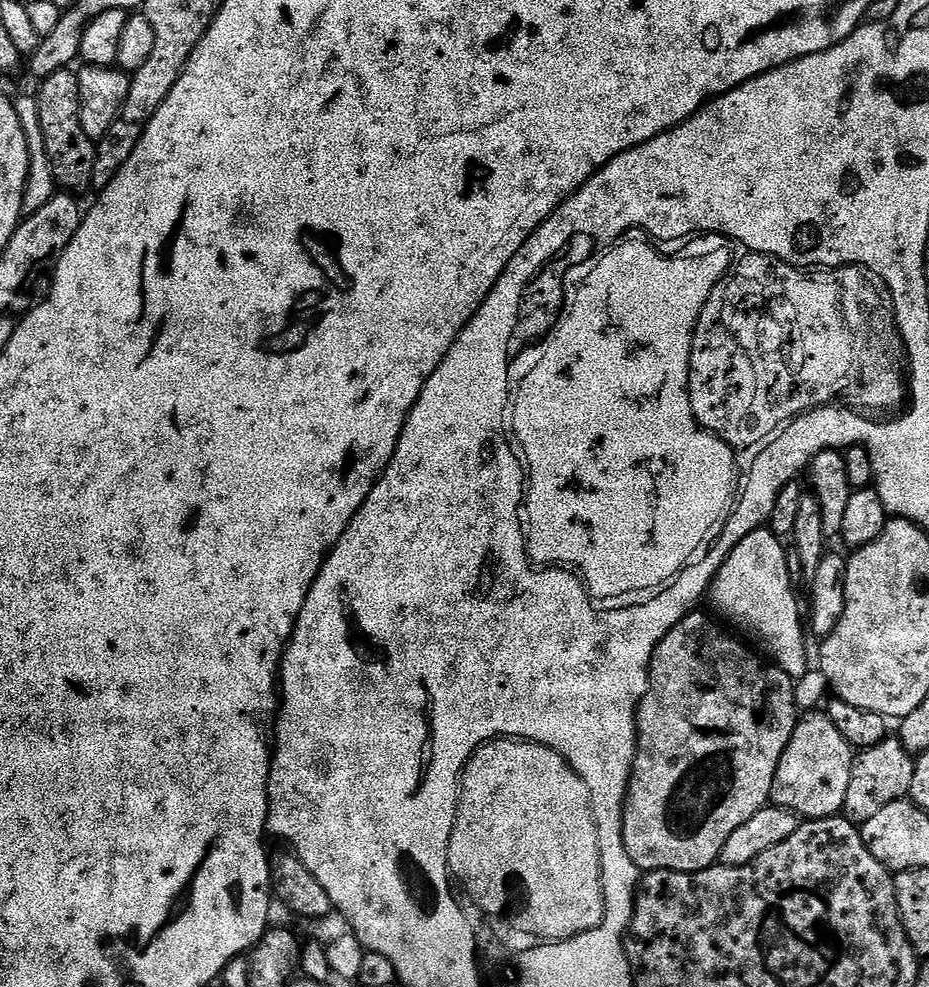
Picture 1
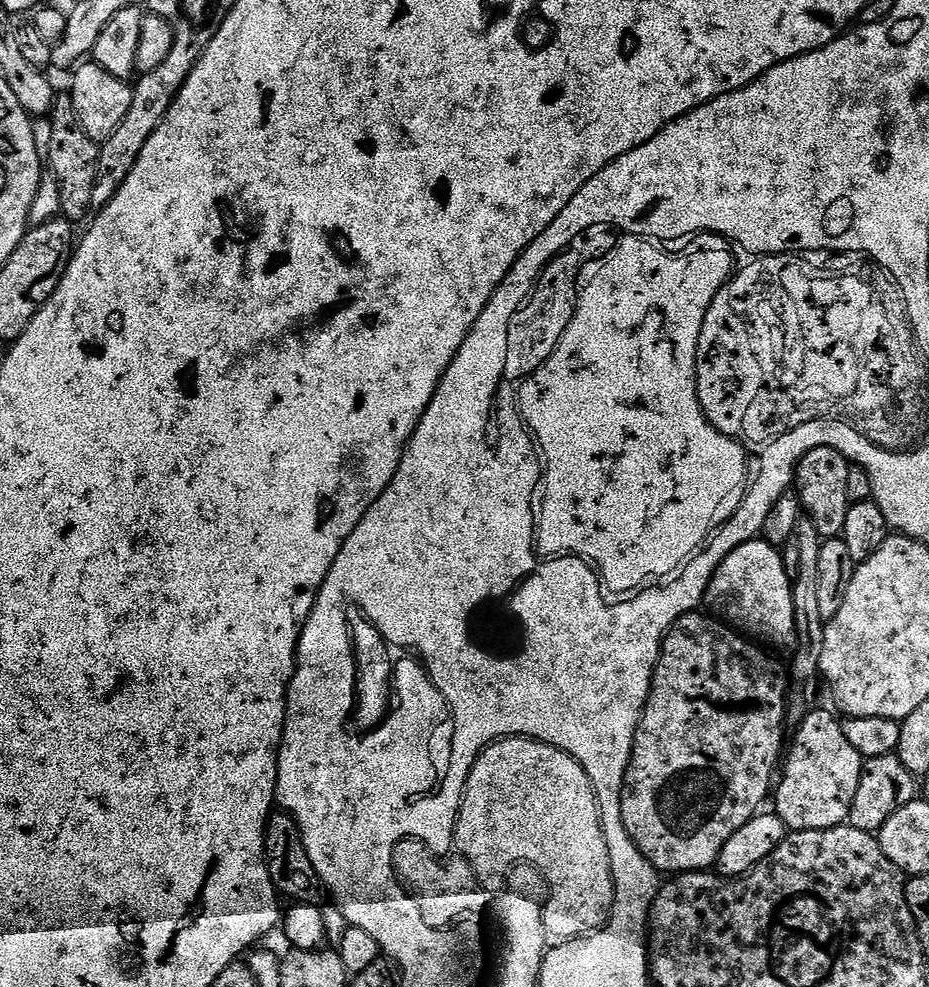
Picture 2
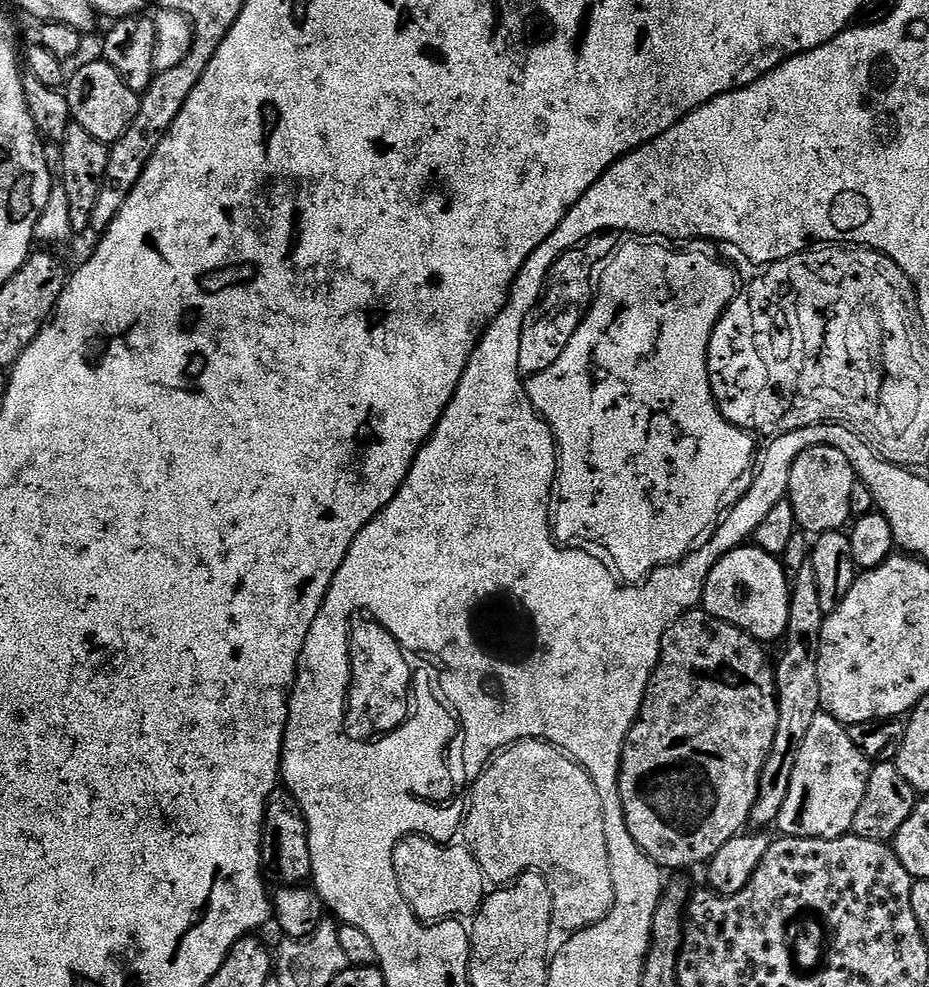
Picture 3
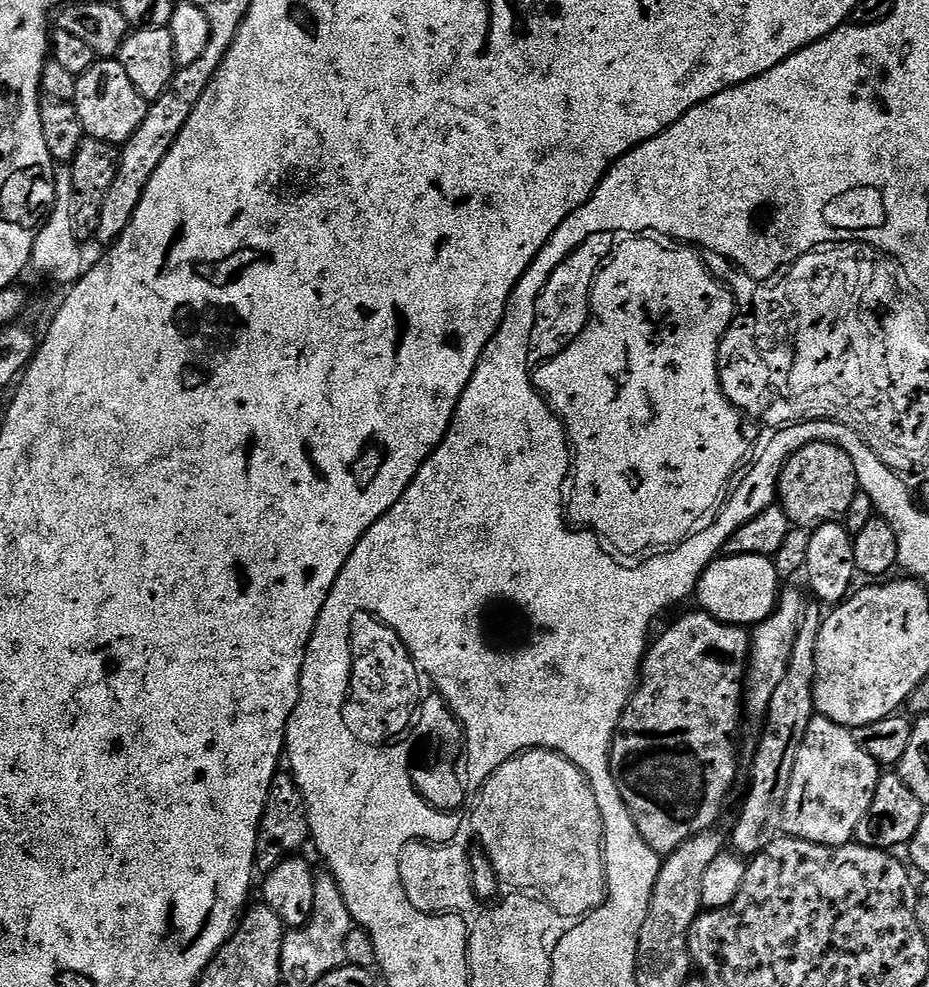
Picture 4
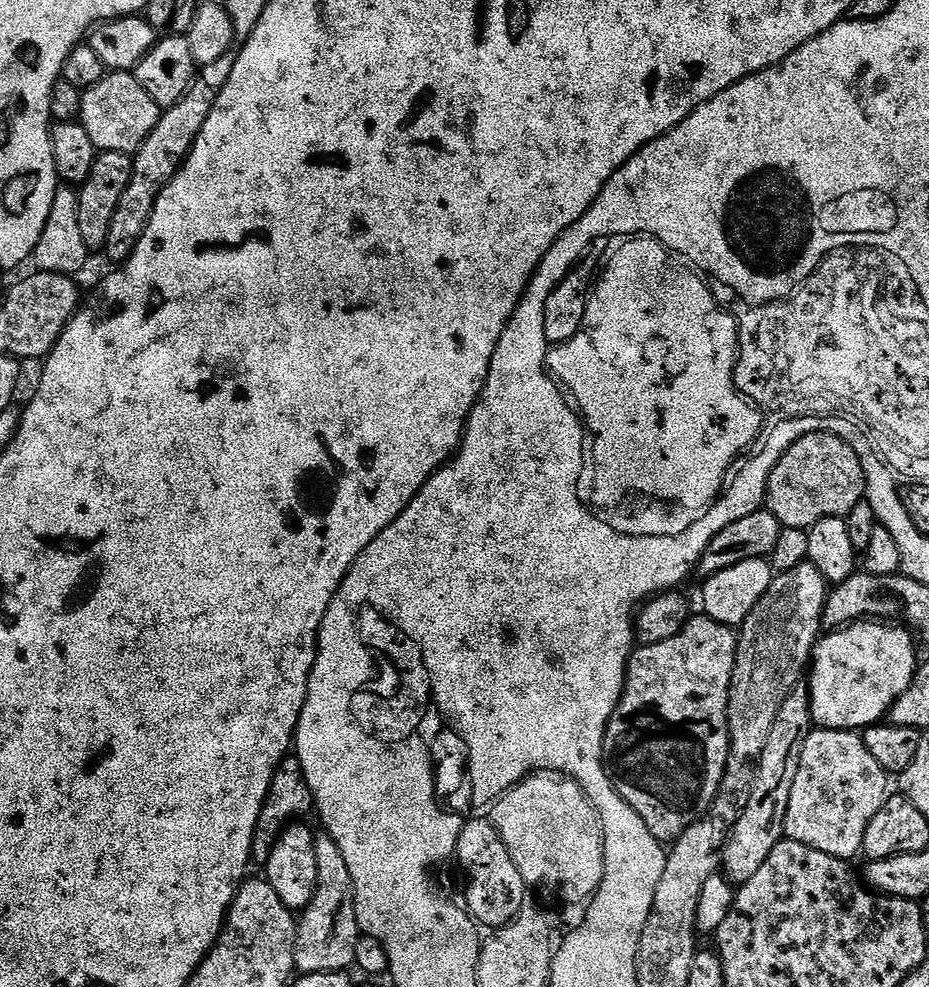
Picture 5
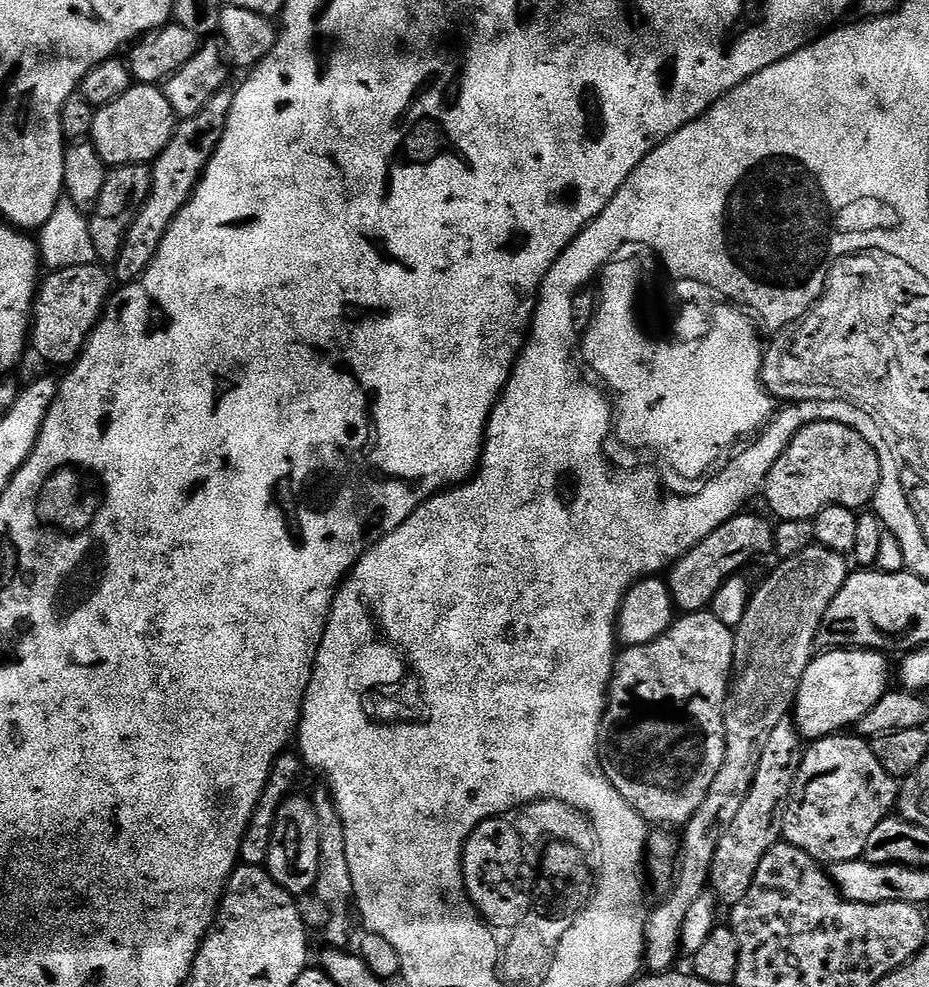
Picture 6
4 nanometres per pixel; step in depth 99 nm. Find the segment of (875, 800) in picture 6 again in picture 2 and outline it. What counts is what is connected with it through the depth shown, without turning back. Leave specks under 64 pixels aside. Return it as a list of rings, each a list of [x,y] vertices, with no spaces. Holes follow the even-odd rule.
[[[809,711],[795,732],[796,738],[793,742],[791,739],[790,742],[791,748],[793,744],[792,753],[790,753],[790,748],[786,756],[786,763],[782,768],[782,775],[774,788],[774,800],[776,796],[775,815],[780,817],[785,829],[793,832],[837,828],[847,821],[854,802],[854,794],[858,794],[858,784],[864,773],[866,761],[863,756],[858,754],[858,750],[854,750],[854,746],[850,746],[844,733],[843,723],[839,719],[836,721],[828,712]]]

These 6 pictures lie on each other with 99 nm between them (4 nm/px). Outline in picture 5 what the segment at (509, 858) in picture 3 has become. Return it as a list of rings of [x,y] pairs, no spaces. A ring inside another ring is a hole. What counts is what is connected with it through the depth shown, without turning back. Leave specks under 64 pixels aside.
[[[533,772],[491,805],[490,819],[528,886],[549,884],[570,903],[595,897],[604,877],[600,815],[580,785],[562,772]]]

